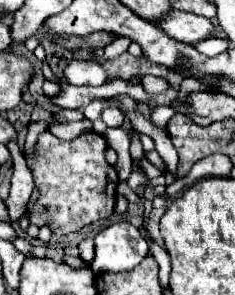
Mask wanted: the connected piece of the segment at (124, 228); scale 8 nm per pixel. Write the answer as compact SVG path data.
M120 221L106 227L96 235L94 243L96 257L90 263L90 269L96 275L132 271L148 255L146 239L128 221Z

